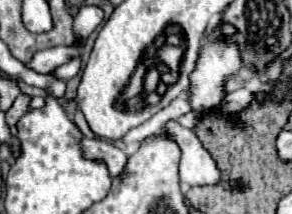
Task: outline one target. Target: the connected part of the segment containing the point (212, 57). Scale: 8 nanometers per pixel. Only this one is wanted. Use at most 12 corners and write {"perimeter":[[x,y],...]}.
{"perimeter":[[215,27],[191,73],[191,105],[201,113],[223,97],[223,79],[241,69],[237,45]]}

